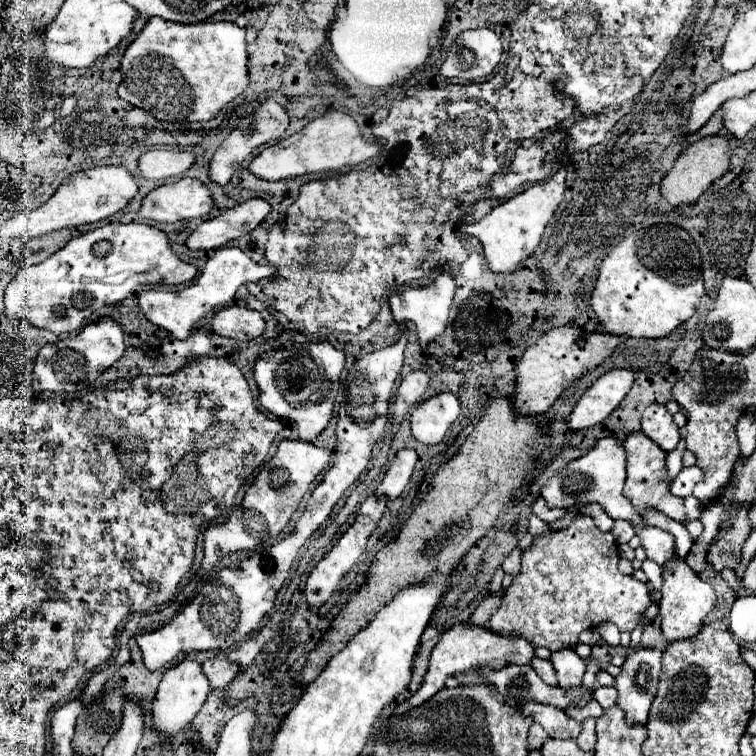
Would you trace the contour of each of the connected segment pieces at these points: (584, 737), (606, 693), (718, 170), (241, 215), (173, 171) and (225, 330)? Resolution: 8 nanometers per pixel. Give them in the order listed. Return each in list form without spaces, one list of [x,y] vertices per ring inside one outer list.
[[[586,720],[584,722],[584,728],[582,728],[582,732],[580,732],[580,736],[576,738],[576,742],[578,742],[578,746],[582,748],[582,750],[586,750],[586,752],[594,752],[594,746],[596,746],[596,730],[594,730],[594,726],[596,726],[596,720]]]
[[[596,686],[594,688],[594,698],[598,700],[598,704],[602,708],[610,708],[616,704],[616,698],[618,698],[618,692],[614,686]]]
[[[706,136],[694,144],[690,144],[676,160],[674,168],[662,178],[660,182],[660,194],[670,202],[670,206],[682,206],[682,204],[696,204],[698,198],[704,194],[704,190],[720,176],[724,176],[730,168],[730,156],[728,156],[728,140],[724,136]]]
[[[250,198],[220,216],[202,222],[186,240],[190,250],[216,250],[222,244],[252,232],[270,212],[270,204],[262,198]]]
[[[152,150],[140,156],[138,168],[142,178],[154,178],[154,180],[164,180],[164,178],[174,178],[182,176],[192,164],[196,156],[192,152],[182,152],[182,150]]]
[[[228,306],[214,314],[212,330],[218,335],[248,341],[258,338],[266,328],[266,322],[260,312],[248,310],[242,306]]]

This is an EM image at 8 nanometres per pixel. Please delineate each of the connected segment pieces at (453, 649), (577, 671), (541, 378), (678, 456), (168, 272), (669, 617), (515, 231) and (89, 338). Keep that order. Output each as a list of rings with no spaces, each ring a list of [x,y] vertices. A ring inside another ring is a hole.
[[[460,622],[454,624],[450,630],[446,630],[440,638],[440,642],[434,646],[430,654],[430,666],[424,676],[424,682],[420,690],[406,702],[396,706],[396,712],[406,712],[408,708],[414,708],[422,702],[426,702],[430,696],[440,692],[444,688],[444,680],[456,672],[464,672],[476,666],[486,666],[486,668],[500,668],[506,664],[530,664],[530,658],[534,656],[534,648],[530,646],[528,640],[520,636],[500,636],[492,632],[486,626],[476,626],[472,622]]]
[[[572,648],[554,652],[550,656],[550,662],[552,662],[554,670],[556,670],[556,678],[558,678],[558,684],[562,688],[582,684],[586,662]]]
[[[562,326],[552,328],[542,334],[520,358],[516,366],[516,392],[512,398],[514,412],[520,416],[542,416],[546,408],[578,378],[588,370],[602,364],[614,348],[620,344],[620,338],[604,332],[586,332],[580,326]]]
[[[682,438],[678,442],[678,446],[668,454],[668,460],[666,460],[666,468],[668,470],[666,483],[668,485],[678,476],[678,472],[682,470],[682,454],[684,454],[684,450],[686,450],[686,440]]]
[[[104,224],[74,236],[64,248],[36,266],[22,268],[4,292],[4,314],[26,318],[56,336],[78,332],[86,318],[108,304],[122,302],[144,286],[180,286],[198,274],[170,248],[166,234],[150,224]]]
[[[674,556],[666,566],[662,566],[662,600],[660,600],[660,620],[662,620],[662,632],[668,642],[672,640],[682,640],[682,638],[692,638],[700,632],[706,614],[712,610],[716,602],[716,594],[712,586],[704,580],[700,580],[690,566]]]
[[[560,168],[550,180],[532,184],[524,192],[512,196],[510,200],[498,204],[490,214],[486,214],[480,222],[474,224],[462,224],[462,232],[476,236],[482,246],[486,260],[494,272],[510,272],[518,266],[518,262],[526,260],[536,246],[540,244],[542,232],[556,212],[558,204],[564,196],[564,180],[566,180],[566,168]]]
[[[100,320],[82,328],[76,336],[66,336],[58,342],[46,344],[40,348],[36,364],[34,364],[34,380],[32,388],[36,392],[76,392],[84,394],[90,384],[108,370],[116,360],[122,358],[124,346],[124,332],[118,322],[114,320]]]

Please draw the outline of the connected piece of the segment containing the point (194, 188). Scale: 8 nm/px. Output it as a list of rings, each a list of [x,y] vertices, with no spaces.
[[[180,178],[176,182],[152,190],[140,208],[140,214],[154,222],[192,220],[208,214],[214,206],[212,192],[196,178]]]

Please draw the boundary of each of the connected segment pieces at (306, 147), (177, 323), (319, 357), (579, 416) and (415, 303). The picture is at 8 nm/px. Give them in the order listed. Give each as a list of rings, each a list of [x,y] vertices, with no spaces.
[[[340,110],[326,112],[324,116],[308,122],[300,132],[292,134],[290,138],[264,148],[252,162],[250,172],[262,180],[286,180],[302,174],[316,174],[316,172],[330,172],[340,170],[344,166],[362,166],[370,162],[380,150],[380,144],[368,142],[362,138],[362,132],[352,116]]]
[[[220,248],[216,250],[216,254],[206,262],[202,274],[186,288],[176,290],[176,292],[166,292],[166,290],[144,290],[138,296],[138,304],[144,312],[144,316],[168,330],[170,334],[174,334],[178,340],[184,340],[190,336],[190,328],[194,322],[198,322],[200,318],[204,318],[206,314],[228,306],[236,294],[236,290],[246,284],[246,282],[256,282],[262,278],[268,278],[274,274],[274,266],[260,266],[256,262],[252,262],[240,248]]]
[[[306,342],[306,344],[292,344],[288,348],[280,348],[276,352],[264,352],[258,356],[256,364],[254,364],[254,380],[258,384],[260,390],[260,404],[272,412],[278,418],[288,418],[296,424],[298,432],[300,432],[300,440],[306,442],[314,442],[314,438],[326,428],[326,424],[332,418],[332,408],[334,408],[334,400],[338,396],[338,388],[340,388],[340,372],[344,368],[344,352],[336,350],[330,342]]]
[[[610,370],[588,388],[566,418],[570,430],[586,430],[604,422],[634,384],[632,370]]]
[[[440,274],[430,286],[408,288],[408,290],[404,290],[400,294],[392,294],[388,298],[388,304],[390,304],[390,310],[392,310],[396,322],[412,320],[416,324],[416,334],[418,334],[420,346],[426,346],[426,344],[430,344],[436,336],[440,336],[446,330],[448,312],[450,312],[450,304],[452,304],[454,292],[456,292],[456,284],[454,284],[452,276]]]

